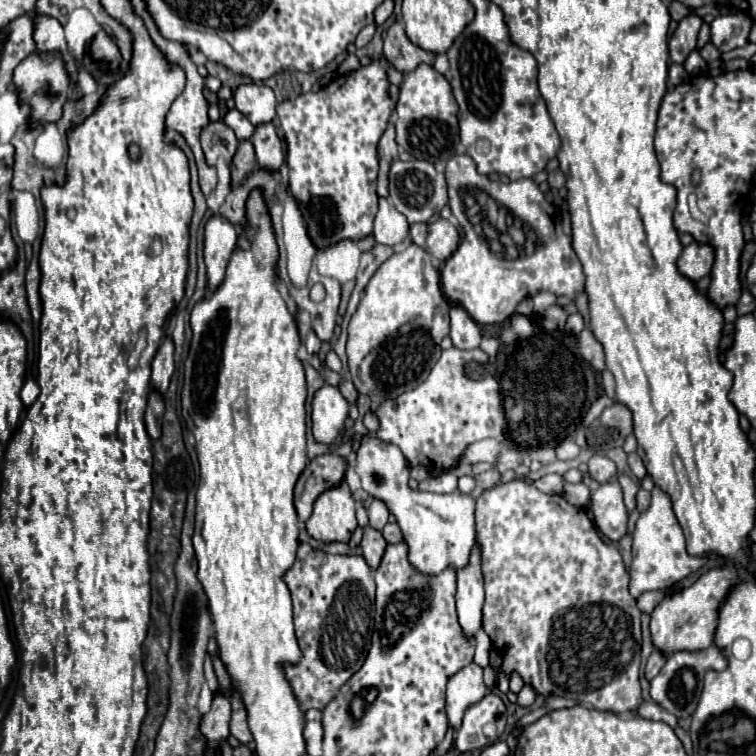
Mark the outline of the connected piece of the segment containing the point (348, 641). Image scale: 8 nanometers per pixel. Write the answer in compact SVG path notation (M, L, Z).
M302 542L298 546L294 566L284 574L284 582L292 592L294 604L294 628L296 638L302 650L302 660L298 666L286 666L286 678L300 700L302 710L318 708L322 710L328 702L336 698L340 686L358 672L368 656L370 638L372 638L372 620L374 618L374 574L368 568L362 556L340 556L314 550L310 544Z

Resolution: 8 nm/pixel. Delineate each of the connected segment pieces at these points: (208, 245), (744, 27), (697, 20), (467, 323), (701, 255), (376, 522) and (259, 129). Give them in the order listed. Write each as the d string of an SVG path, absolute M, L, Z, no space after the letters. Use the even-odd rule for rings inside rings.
M216 216L208 220L204 238L204 260L210 292L214 292L224 282L230 256L236 250L236 240L238 240L236 228L230 222L224 222Z
M742 12L716 16L710 24L710 42L720 52L730 52L734 48L742 48L748 44L750 30L752 20Z
M690 14L688 18L680 20L676 32L668 40L670 62L672 64L684 64L688 54L696 48L700 26L702 26L702 18L696 16L696 14Z
M460 306L450 310L450 338L460 350L474 350L480 346L480 328Z
M692 242L682 250L682 254L678 258L678 272L682 276L686 276L688 280L698 282L700 278L710 274L712 262L714 262L714 252L710 256L710 246Z
M374 500L372 506L368 508L368 518L370 518L370 526L376 530L382 530L390 518L386 506L380 500Z
M270 122L270 124L256 126L256 132L250 140L256 148L258 166L268 168L268 172L278 172L280 166L284 164L284 154L282 154L282 142L276 134L274 124Z

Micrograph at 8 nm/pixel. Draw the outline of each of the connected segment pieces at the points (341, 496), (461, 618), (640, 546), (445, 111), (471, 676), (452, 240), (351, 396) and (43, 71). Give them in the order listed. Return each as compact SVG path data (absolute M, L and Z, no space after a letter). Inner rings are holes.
M342 482L340 488L332 488L318 496L314 502L314 514L306 522L306 532L314 540L324 544L344 542L348 544L356 522L356 502L348 490L348 484Z
M474 548L468 566L458 572L458 592L456 592L458 622L466 638L474 638L476 632L482 628L482 604L484 588L482 588L480 554L478 548Z
M658 486L652 490L652 504L646 512L640 514L634 530L632 542L632 566L630 566L630 592L638 598L642 592L648 590L664 590L686 578L688 574L696 572L704 566L704 556L690 556L686 552L686 542L682 528L672 512L672 504L668 494L664 494Z
M420 64L414 72L406 74L400 88L396 106L396 142L414 158L428 160L432 164L446 162L456 154L460 144L458 132L458 104L452 96L448 80L428 64Z
M472 662L464 666L456 676L452 676L446 690L446 712L450 724L458 728L466 708L480 702L484 694L486 686L482 680L482 668L478 664Z
M438 218L436 222L432 222L428 226L426 248L440 262L450 258L450 254L458 248L458 242L460 242L460 234L458 234L458 230L448 220Z
M342 378L338 386L340 386L340 392L342 392L342 396L344 396L348 402L354 402L354 400L356 400L358 392L356 392L356 388L354 388L352 380L346 380L346 378Z
M40 54L28 56L14 70L14 84L16 84L16 90L24 96L24 100L32 106L32 118L30 118L32 126L36 126L40 122L56 122L56 120L60 120L62 106L64 106L64 102L68 98L68 92L70 92L70 78L68 78L66 66L64 66L64 62L60 58L46 64L40 58Z

